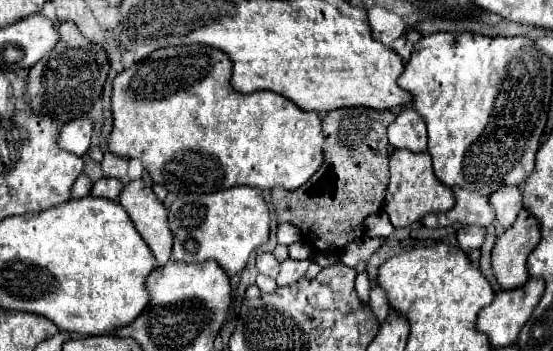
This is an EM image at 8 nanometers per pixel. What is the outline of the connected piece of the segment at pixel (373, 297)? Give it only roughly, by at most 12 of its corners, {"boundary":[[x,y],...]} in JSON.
{"boundary":[[380,288],[370,292],[370,308],[378,324],[388,316],[386,294]]}

